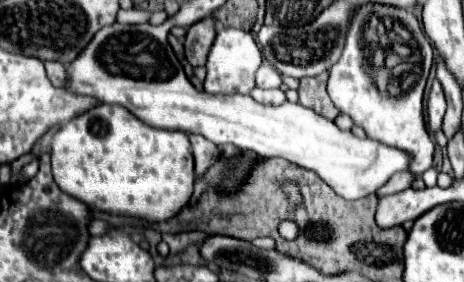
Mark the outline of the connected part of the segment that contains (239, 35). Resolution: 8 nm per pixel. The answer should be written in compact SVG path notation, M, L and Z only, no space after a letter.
M218 28L214 46L208 54L206 62L206 80L204 80L204 90L208 94L250 94L252 88L256 86L256 70L262 64L262 52L258 44L254 42L252 34L236 28Z

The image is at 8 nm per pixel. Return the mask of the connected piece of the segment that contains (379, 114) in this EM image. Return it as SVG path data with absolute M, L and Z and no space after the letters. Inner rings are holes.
M364 4L362 8L356 10L356 14L350 22L344 52L342 52L340 60L330 68L330 80L328 80L328 94L330 94L332 102L336 104L336 108L342 114L348 114L356 126L364 128L368 138L378 140L386 146L402 148L404 152L412 154L410 172L414 176L422 176L422 172L432 168L432 156L434 156L434 142L432 142L431 135L428 133L426 122L424 122L424 114L422 114L422 96L424 96L424 86L426 86L432 67L432 56L434 56L434 48L432 48L430 40L424 36L418 18L412 12L406 12L404 8L394 8L394 6ZM372 16L376 16L376 18L392 16L392 18L400 20L400 24L406 26L412 32L414 40L418 42L420 62L418 62L416 84L412 84L412 88L408 92L400 94L400 96L382 96L380 90L376 88L376 84L372 82L372 78L364 70L364 52L362 52L360 40L362 40L362 28Z

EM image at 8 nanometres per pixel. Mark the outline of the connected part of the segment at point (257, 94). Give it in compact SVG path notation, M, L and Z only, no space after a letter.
M256 88L252 92L252 98L256 102L260 102L260 104L272 104L272 106L286 102L286 94L282 90L262 90L262 88Z

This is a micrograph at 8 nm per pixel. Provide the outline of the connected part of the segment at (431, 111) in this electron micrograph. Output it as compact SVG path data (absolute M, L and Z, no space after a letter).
M434 80L430 96L428 96L428 124L430 130L438 130L442 126L442 118L446 112L446 100L444 100L444 92L440 88L440 82Z

